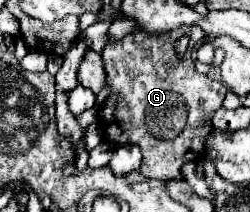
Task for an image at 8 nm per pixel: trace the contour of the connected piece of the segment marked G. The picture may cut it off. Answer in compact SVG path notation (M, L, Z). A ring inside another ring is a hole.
M176 28L174 32L166 32L166 36L146 36L146 32L134 32L128 34L124 40L118 42L108 42L102 50L106 74L108 74L108 84L110 92L106 96L106 102L98 110L98 120L102 128L104 142L112 146L130 146L136 144L142 150L142 166L140 172L142 176L156 178L156 180L182 180L182 166L186 162L200 162L204 160L204 146L206 138L212 132L212 116L218 108L222 108L222 100L228 92L228 88L210 76L198 74L194 68L192 60L192 46L206 38L206 32L202 28ZM180 36L190 38L190 46L184 52L182 58L176 56L174 52L174 42Z

